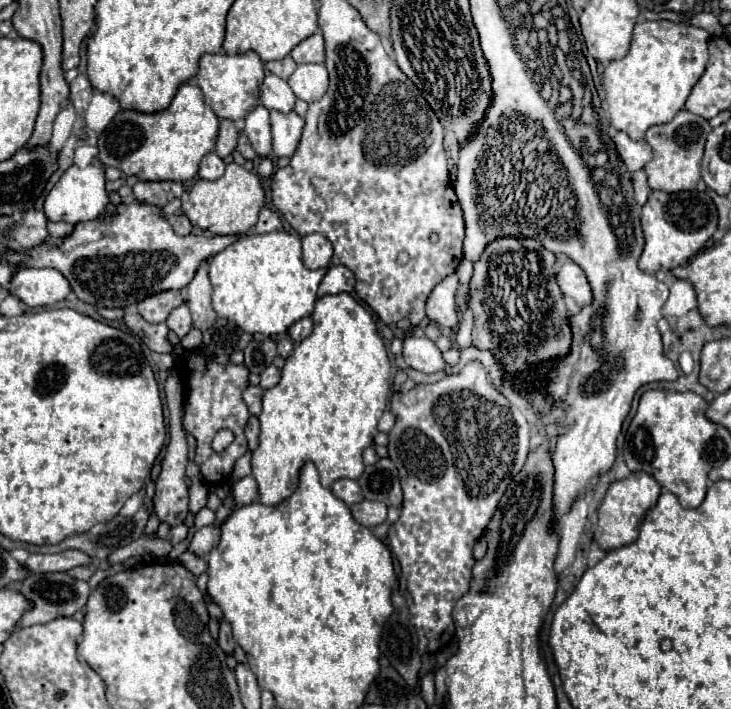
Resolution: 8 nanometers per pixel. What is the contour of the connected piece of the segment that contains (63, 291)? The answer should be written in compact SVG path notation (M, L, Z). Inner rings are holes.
M20 268L10 280L10 294L26 306L50 306L64 300L72 292L68 280L52 268Z

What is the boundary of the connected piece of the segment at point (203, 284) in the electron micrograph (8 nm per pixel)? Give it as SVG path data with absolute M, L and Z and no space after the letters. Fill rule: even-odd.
M202 262L196 270L196 276L186 286L186 304L192 312L194 326L198 330L208 330L216 322L216 312L212 308L212 284L208 280L208 262Z

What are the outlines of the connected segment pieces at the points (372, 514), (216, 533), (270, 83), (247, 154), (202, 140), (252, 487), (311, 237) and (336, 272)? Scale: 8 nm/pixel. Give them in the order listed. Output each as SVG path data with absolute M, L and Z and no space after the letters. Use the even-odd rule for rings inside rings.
M362 500L358 504L352 504L350 510L352 510L354 520L366 528L374 528L386 520L386 504L382 502Z
M204 526L202 530L194 532L192 540L190 540L190 552L194 552L196 556L204 556L208 554L220 540L220 528L214 526Z
M268 74L260 86L260 100L268 110L290 112L290 110L294 110L296 96L286 80L282 80L274 74Z
M244 134L238 138L238 152L240 152L246 160L256 160L256 158L258 158L258 154L254 152L254 148L250 146L250 142L248 142L248 138L246 138Z
M182 84L170 102L170 106L162 112L138 112L138 110L120 110L114 120L108 124L108 128L98 136L98 158L104 166L114 166L126 176L136 174L140 180L174 180L174 182L186 182L192 180L198 174L200 160L214 150L216 136L218 136L218 116L212 112L212 108L204 102L202 90L194 84Z
M246 476L238 482L232 484L232 494L234 494L234 500L236 500L236 506L240 504L250 504L258 498L258 484L254 480L254 476Z
M308 234L302 238L302 260L310 270L328 268L332 262L332 244L322 234Z
M338 264L338 266L330 266L330 268L326 270L326 276L324 276L322 282L320 282L318 298L326 296L326 294L352 292L352 290L354 290L354 284L356 284L354 274L352 274L346 266L342 266L342 264Z

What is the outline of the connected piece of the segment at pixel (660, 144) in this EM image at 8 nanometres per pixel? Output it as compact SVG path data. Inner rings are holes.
M680 110L674 120L652 126L646 132L646 142L654 150L654 158L644 166L648 174L648 184L652 190L662 190L662 192L680 192L680 190L694 190L698 180L700 180L700 162L702 162L702 152L704 152L704 142L710 132L708 120L702 116L696 116L688 110Z

